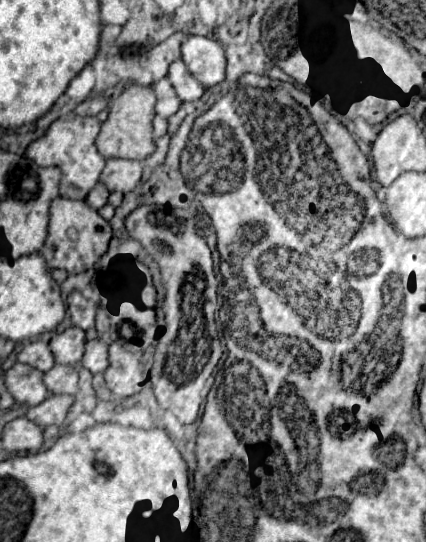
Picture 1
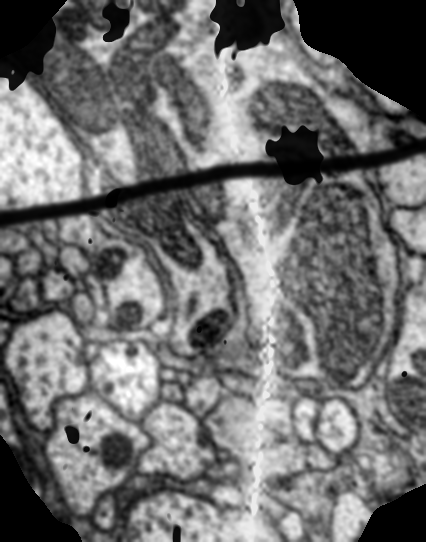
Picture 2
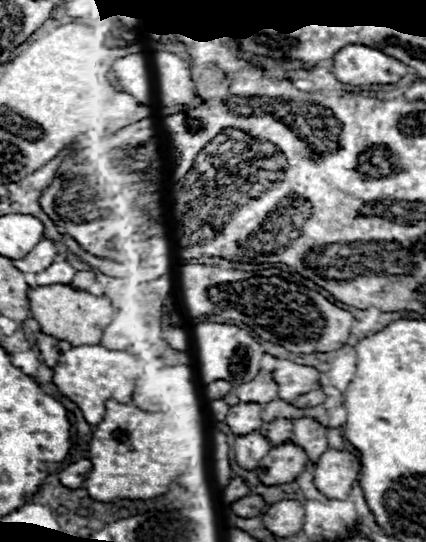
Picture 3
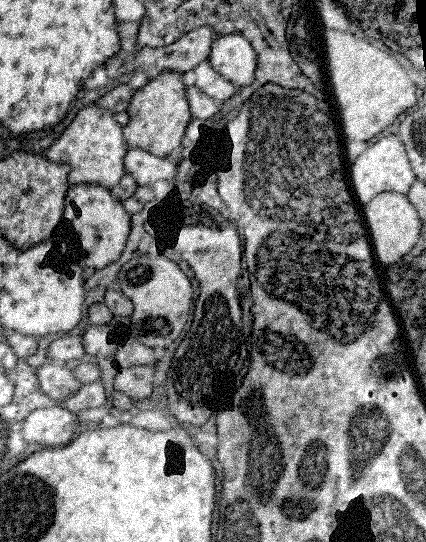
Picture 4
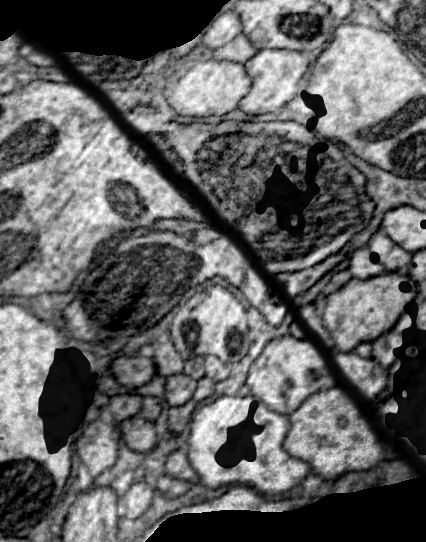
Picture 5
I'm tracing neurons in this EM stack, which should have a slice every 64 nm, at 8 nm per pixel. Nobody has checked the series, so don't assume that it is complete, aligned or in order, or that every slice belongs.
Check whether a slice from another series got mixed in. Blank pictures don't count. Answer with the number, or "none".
none

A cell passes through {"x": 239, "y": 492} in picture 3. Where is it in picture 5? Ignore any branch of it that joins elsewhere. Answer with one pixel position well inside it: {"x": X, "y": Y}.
{"x": 176, "y": 466}

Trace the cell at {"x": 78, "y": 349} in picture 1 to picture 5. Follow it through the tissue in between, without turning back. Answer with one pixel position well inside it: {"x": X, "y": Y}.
{"x": 179, "y": 390}

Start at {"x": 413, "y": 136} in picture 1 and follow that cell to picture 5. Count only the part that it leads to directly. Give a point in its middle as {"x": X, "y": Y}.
{"x": 276, "y": 75}

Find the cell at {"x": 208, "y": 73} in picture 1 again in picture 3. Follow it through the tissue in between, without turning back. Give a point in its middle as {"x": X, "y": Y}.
{"x": 13, "y": 238}

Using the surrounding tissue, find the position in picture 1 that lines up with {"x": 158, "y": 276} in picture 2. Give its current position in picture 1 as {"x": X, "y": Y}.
{"x": 162, "y": 292}

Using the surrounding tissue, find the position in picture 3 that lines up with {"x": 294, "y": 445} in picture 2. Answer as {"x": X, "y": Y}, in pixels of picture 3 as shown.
{"x": 20, "y": 284}

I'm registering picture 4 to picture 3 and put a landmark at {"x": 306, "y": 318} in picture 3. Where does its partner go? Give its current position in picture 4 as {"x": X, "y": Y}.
{"x": 197, "y": 381}

